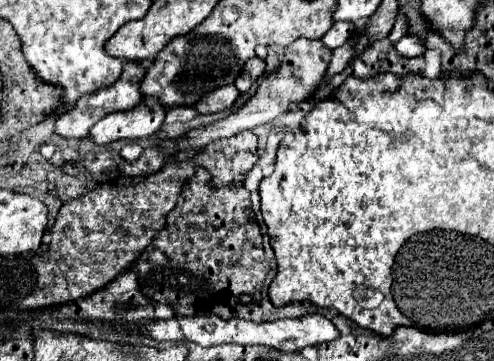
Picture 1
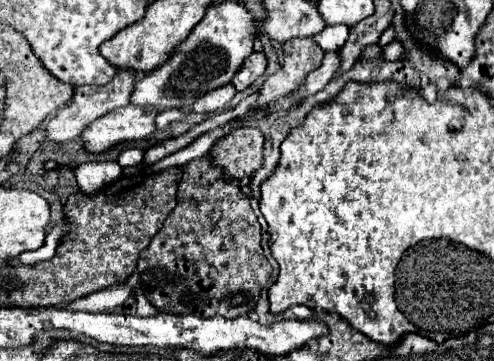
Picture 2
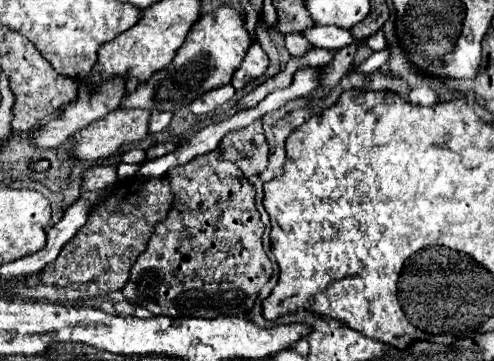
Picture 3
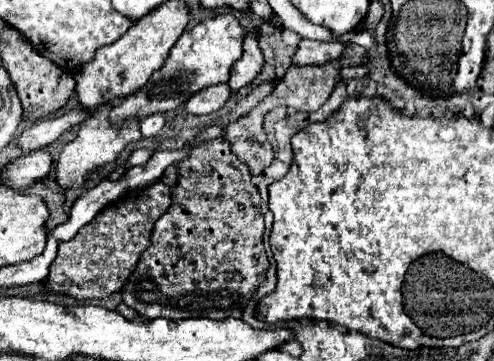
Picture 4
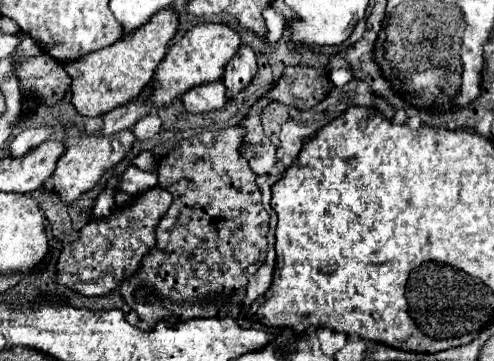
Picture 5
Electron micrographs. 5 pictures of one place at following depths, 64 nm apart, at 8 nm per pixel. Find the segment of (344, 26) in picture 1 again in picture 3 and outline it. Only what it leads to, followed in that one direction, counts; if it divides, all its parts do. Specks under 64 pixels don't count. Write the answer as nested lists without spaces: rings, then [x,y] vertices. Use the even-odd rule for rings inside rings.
[[[312,26],[306,32],[302,32],[302,36],[312,46],[320,46],[320,48],[328,48],[328,50],[338,50],[338,48],[344,48],[346,44],[354,42],[354,36],[350,34],[350,30],[338,28],[338,26]]]

